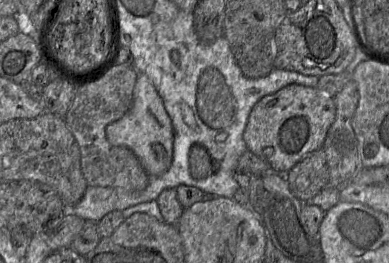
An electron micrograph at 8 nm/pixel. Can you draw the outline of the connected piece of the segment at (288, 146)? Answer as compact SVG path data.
M289 84L252 107L243 139L250 152L266 160L274 171L286 174L307 154L322 147L335 115L334 95L317 87Z

